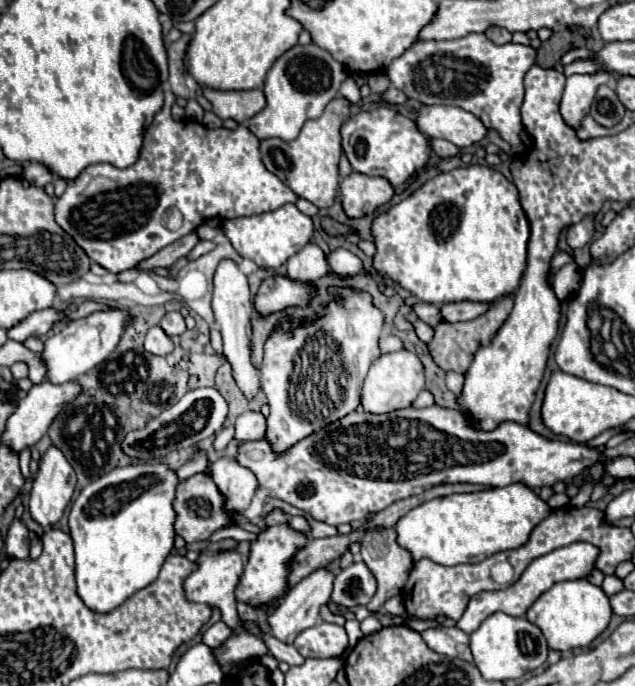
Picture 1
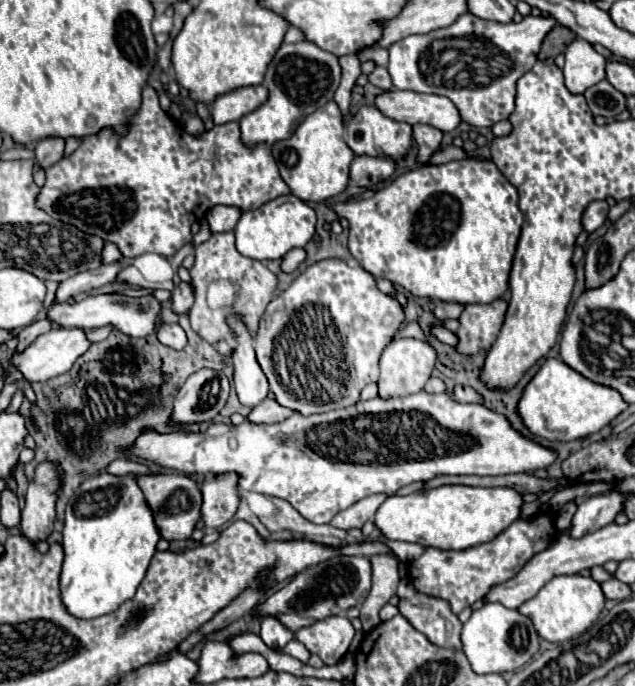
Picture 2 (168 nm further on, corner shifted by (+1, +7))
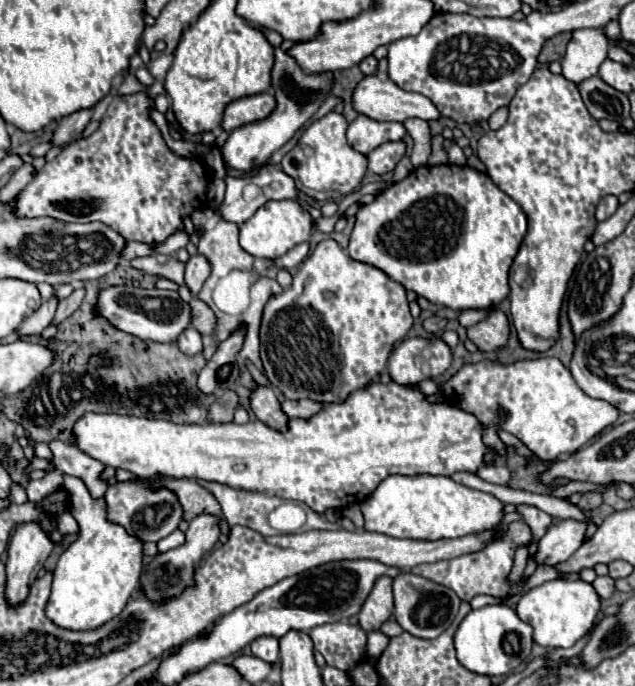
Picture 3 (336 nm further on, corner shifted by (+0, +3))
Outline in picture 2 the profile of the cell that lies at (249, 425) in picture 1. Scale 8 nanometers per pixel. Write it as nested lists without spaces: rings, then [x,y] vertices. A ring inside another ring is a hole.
[[[272,397],[272,399],[264,399],[260,405],[256,405],[250,411],[248,419],[252,423],[278,423],[278,421],[284,421],[286,417],[290,417],[290,415],[294,415],[294,411],[278,405],[278,401],[274,401],[274,397]]]

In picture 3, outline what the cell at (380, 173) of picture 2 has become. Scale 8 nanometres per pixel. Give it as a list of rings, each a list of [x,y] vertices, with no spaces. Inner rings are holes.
[[[403,141],[381,145],[379,149],[375,149],[367,155],[369,171],[373,171],[375,175],[391,173],[403,155],[405,155],[405,143]]]

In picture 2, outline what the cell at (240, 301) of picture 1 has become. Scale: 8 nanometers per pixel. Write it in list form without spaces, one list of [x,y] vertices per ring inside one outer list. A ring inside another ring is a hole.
[[[228,317],[230,327],[236,331],[236,349],[232,355],[232,363],[234,363],[234,387],[238,393],[238,399],[242,405],[246,407],[254,407],[258,403],[262,403],[268,395],[268,381],[266,375],[262,373],[256,355],[254,355],[254,341],[250,337],[250,333],[246,331],[246,327],[242,325],[240,319],[236,317]]]

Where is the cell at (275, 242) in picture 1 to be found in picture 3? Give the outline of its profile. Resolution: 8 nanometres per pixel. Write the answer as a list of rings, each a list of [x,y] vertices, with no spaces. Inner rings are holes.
[[[279,199],[279,201],[267,201],[249,221],[245,221],[239,227],[239,245],[253,257],[265,257],[265,259],[277,259],[291,251],[295,245],[309,241],[313,229],[313,217],[309,211],[295,199]]]

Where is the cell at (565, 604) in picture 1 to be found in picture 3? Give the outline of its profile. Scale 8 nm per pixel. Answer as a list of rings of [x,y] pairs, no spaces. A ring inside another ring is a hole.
[[[553,579],[547,581],[529,593],[525,593],[517,607],[517,615],[521,621],[533,627],[535,643],[557,649],[557,647],[571,647],[577,643],[585,633],[593,627],[597,613],[599,613],[599,595],[595,593],[593,585],[585,581],[569,581],[569,579]]]

